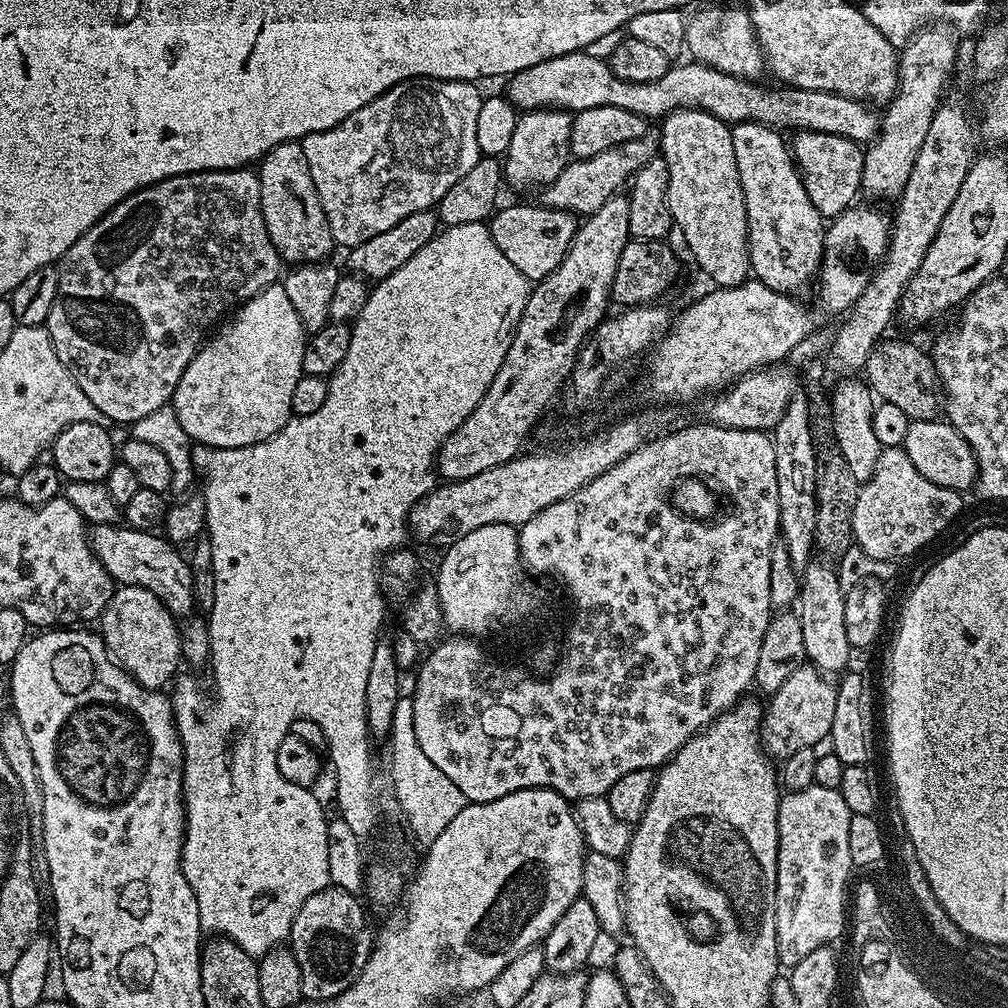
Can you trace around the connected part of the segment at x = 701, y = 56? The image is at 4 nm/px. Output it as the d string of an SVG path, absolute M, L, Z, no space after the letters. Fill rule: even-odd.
M712 4L709 8L700 8L693 16L687 17L685 26L686 52L697 64L705 64L737 76L739 80L759 81L760 71L764 72L766 65L764 53L756 38L755 28L752 25L749 11L744 6L739 8L722 8Z

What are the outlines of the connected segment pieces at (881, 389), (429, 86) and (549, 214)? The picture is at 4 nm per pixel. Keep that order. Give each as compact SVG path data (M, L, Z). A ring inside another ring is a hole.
M887 340L877 343L864 366L862 372L866 377L868 387L872 389L879 399L880 396L884 399L883 403L887 407L902 410L902 414L909 421L937 419L942 412L942 389L940 387L940 379L936 373L936 367L932 365L931 355L925 349L923 352L916 344L896 345L894 341Z
M423 78L403 80L390 90L386 90L378 98L374 98L366 106L354 110L354 114L350 114L350 118L338 122L338 126L304 137L302 143L306 154L306 166L310 166L310 178L314 178L314 186L318 190L318 198L322 202L322 210L326 210L332 239L339 247L341 244L344 250L357 248L362 242L370 242L370 238L382 234L385 230L390 230L390 226L398 226L398 222L402 222L402 218L410 218L410 214L415 212L429 211L433 206L439 205L440 199L446 194L446 190L450 190L450 186L454 186L454 182L458 182L466 174L470 174L470 166L474 166L482 159L482 153L478 146L478 110L482 92L476 88L479 87L467 80L426 80Z
M512 204L509 208L501 207L490 220L492 237L498 245L498 250L502 250L506 259L512 265L518 266L518 270L522 270L522 274L530 282L546 279L560 265L572 244L572 239L576 236L578 227L577 217L573 213L536 204Z

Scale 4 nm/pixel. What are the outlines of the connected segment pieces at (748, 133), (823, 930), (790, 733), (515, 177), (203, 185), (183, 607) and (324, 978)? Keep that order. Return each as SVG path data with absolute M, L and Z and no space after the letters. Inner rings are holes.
M747 120L741 124L731 125L734 142L734 162L738 162L738 178L742 182L742 194L746 204L746 222L748 223L748 262L750 272L770 290L785 294L796 294L799 288L817 279L820 260L824 257L825 217L810 202L804 189L804 182L796 167L793 153L784 145L784 140L775 128Z
M816 783L811 784L806 790L797 792L784 792L780 798L778 806L778 858L776 859L776 941L778 942L778 958L781 965L791 966L802 962L810 950L829 947L840 935L846 932L846 910L844 914L844 899L850 896L850 886L848 890L848 875L854 872L854 865L850 858L850 818L854 813L846 806L839 788L823 788Z
M801 666L798 670L794 670L794 674L790 674L790 678L786 678L786 682L782 682L782 686L776 692L771 693L769 700L772 701L766 704L764 719L760 726L760 743L765 753L782 762L790 754L795 754L797 750L816 748L823 740L825 743L831 737L834 726L836 690L837 685L813 666Z
M535 108L533 112L524 112L514 126L514 138L502 157L502 167L507 183L516 188L539 189L554 182L558 174L570 163L570 130L573 113L558 108Z
M243 167L223 172L191 172L138 190L132 196L127 196L118 206L111 208L97 224L90 226L90 230L86 230L86 234L82 234L82 238L78 238L78 242L74 242L74 246L70 246L70 250L66 250L66 254L60 257L58 294L54 298L46 327L62 366L66 366L68 373L78 382L82 394L86 394L86 398L90 398L90 402L94 402L94 406L102 410L105 421L113 420L116 424L131 426L167 405L182 374L186 374L186 366L190 366L209 333L237 305L246 303L281 279L282 261L274 242L270 242L270 234L266 230L266 222L260 209L260 177L255 171L248 171L252 170Z
M97 524L91 529L90 543L92 553L117 585L150 590L177 618L193 614L196 604L191 566L185 553L172 541L152 530Z
M329 886L307 898L292 923L290 947L302 970L302 997L305 1001L332 1000L362 974L372 952L373 929L368 929L364 908L351 892Z

